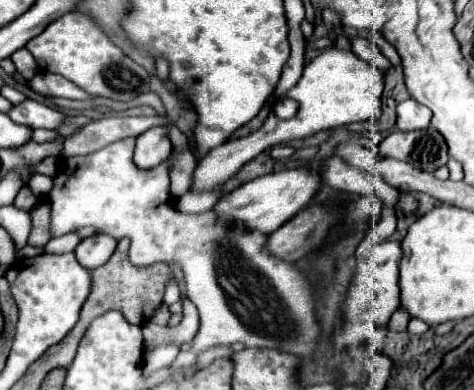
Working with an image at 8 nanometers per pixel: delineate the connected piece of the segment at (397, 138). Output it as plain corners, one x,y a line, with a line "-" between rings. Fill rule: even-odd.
433,129
423,131
391,131
379,145
379,153
385,157
407,161
415,169
433,173
447,163
447,145
443,137

